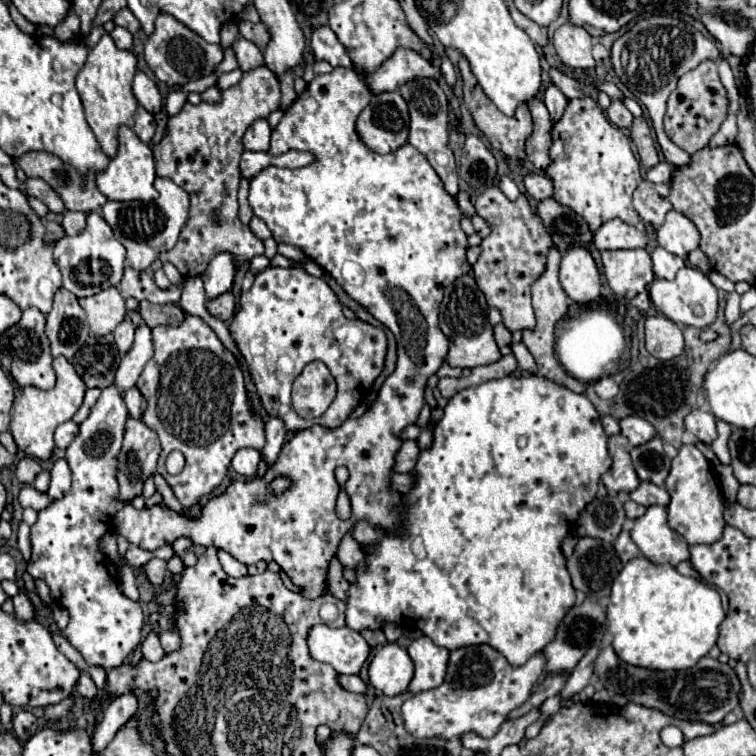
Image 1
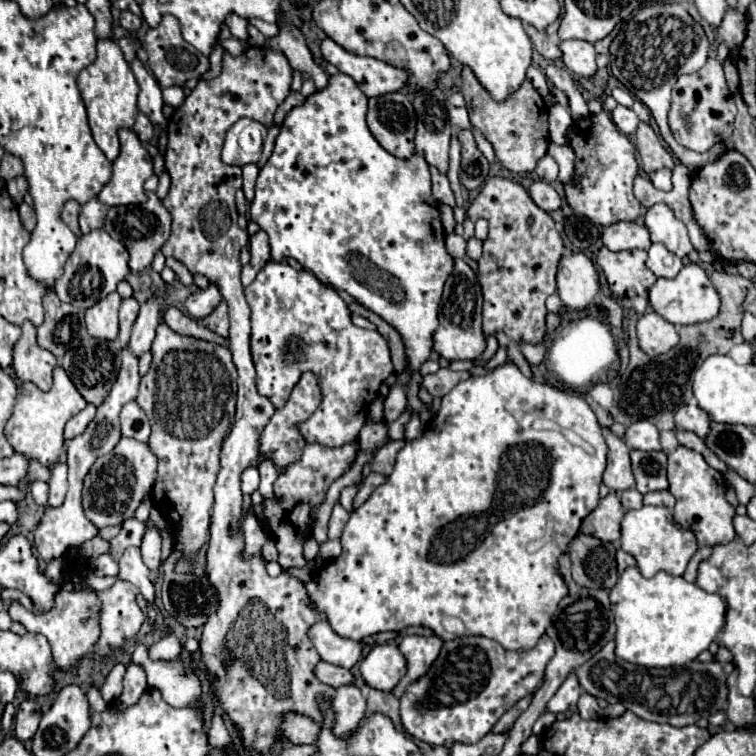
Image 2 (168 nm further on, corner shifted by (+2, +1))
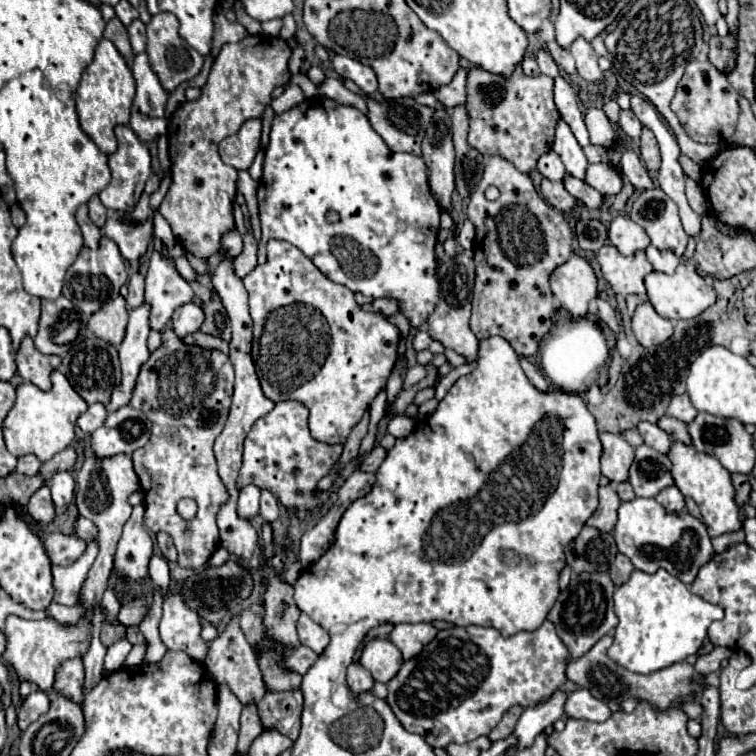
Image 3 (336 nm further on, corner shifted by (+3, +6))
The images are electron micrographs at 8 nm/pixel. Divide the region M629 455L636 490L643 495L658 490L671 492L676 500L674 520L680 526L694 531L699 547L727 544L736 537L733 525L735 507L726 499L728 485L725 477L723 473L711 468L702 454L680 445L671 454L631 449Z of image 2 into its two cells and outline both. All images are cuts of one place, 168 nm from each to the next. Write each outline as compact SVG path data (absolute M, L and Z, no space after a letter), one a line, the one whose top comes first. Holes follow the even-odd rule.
M681 445L667 454L667 480L667 490L676 500L673 518L680 526L694 531L699 547L727 544L736 537L733 525L735 507L726 499L728 485L725 477L723 473L711 468L702 454Z
M631 449L631 465L635 488L640 494L667 490L667 454L663 451Z

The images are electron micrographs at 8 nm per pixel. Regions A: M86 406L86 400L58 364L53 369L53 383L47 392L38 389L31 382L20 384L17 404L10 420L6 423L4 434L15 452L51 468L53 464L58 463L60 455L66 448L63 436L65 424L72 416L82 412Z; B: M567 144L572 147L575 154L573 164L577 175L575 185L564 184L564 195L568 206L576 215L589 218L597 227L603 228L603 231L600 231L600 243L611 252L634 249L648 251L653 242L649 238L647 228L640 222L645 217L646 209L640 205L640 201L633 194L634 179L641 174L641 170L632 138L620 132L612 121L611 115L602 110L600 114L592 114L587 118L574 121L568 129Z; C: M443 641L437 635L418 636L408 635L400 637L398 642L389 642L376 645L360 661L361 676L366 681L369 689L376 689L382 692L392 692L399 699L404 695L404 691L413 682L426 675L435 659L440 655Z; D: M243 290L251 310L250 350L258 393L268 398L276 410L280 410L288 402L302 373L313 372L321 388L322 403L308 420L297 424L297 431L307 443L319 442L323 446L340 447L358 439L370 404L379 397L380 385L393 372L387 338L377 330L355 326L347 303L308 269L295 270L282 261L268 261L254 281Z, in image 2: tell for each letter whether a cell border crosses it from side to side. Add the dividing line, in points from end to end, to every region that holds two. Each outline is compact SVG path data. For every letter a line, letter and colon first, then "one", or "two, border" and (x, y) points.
A: one
B: two, border (639, 222), (620, 220), (602, 227)
C: two, border (398, 642), (398, 649), (405, 659), (406, 671), (391, 691)
D: one

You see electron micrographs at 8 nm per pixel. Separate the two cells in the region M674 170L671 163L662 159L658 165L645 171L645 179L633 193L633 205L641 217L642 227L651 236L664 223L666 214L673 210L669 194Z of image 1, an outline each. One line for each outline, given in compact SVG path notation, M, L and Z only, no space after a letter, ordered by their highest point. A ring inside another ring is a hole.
M662 159L658 165L645 171L645 178L651 183L667 183L671 180L674 170L675 167L673 167L671 163L668 163L667 160Z
M645 178L633 193L633 205L641 217L642 227L651 236L664 223L666 214L673 210L669 198L670 189L670 181L657 184Z

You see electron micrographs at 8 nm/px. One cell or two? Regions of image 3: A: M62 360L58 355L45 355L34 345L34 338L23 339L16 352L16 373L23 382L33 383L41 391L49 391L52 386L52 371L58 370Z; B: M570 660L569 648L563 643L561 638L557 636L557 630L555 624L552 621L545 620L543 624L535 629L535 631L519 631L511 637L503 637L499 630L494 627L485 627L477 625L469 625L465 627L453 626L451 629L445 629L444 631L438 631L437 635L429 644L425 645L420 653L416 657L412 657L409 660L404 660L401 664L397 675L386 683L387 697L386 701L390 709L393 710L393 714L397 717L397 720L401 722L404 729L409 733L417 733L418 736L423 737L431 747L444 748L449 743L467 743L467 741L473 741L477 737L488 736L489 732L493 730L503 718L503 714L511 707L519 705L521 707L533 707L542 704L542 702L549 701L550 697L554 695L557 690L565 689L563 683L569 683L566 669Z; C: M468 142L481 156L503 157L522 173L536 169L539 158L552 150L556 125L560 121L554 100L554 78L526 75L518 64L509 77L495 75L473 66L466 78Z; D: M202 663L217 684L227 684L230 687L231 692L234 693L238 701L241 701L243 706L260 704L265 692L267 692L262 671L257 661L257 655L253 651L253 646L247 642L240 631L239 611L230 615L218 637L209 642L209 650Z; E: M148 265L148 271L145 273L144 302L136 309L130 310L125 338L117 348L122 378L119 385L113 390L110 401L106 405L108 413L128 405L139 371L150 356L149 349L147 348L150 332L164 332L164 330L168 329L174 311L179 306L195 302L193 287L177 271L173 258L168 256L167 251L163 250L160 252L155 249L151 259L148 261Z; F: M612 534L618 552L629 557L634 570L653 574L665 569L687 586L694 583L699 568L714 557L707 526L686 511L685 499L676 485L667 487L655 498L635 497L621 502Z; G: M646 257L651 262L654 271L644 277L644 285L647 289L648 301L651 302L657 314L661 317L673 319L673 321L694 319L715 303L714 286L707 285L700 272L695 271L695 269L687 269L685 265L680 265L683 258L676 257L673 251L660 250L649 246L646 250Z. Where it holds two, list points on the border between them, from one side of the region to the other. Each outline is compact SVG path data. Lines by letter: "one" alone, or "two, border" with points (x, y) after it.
A: one
B: one
C: one
D: one
E: two, border (144, 302), (148, 304), (150, 309), (149, 328), (152, 331)
F: two, border (653, 498), (669, 511), (685, 510)
G: two, border (679, 264), (671, 273), (654, 271)

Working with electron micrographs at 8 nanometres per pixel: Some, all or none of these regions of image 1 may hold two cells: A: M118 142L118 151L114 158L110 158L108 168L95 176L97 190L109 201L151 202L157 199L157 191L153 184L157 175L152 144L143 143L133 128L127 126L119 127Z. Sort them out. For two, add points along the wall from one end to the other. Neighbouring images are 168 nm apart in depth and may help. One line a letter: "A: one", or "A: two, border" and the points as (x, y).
A: one

